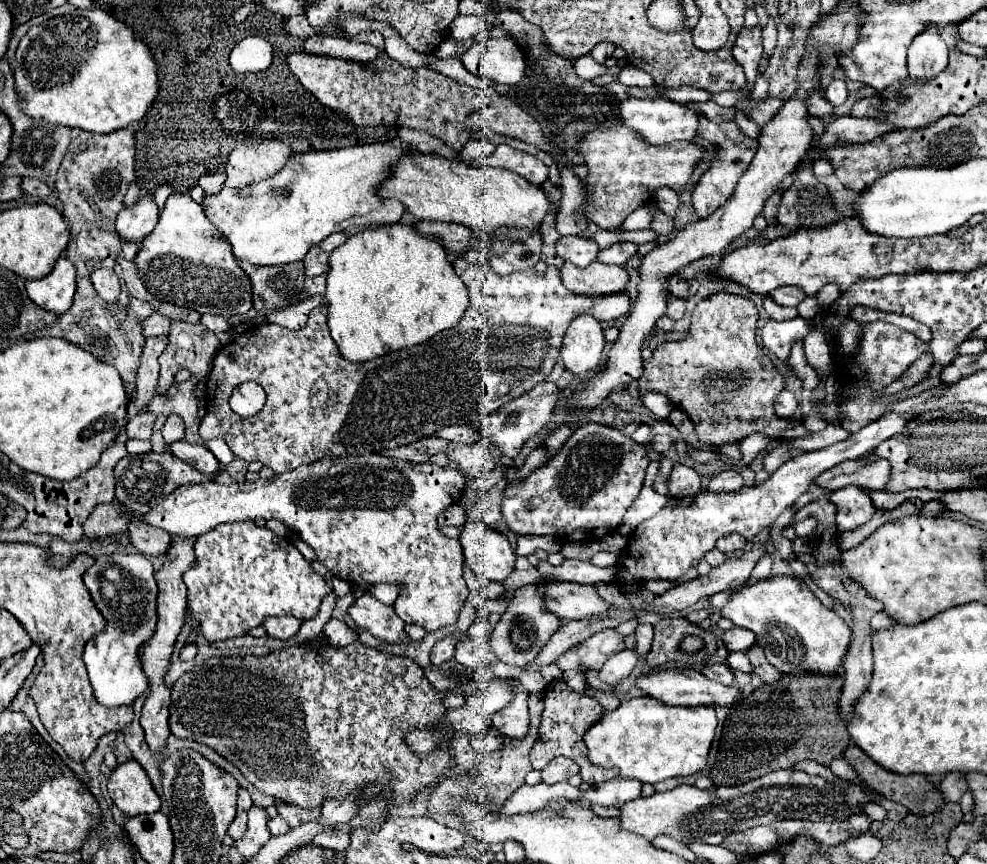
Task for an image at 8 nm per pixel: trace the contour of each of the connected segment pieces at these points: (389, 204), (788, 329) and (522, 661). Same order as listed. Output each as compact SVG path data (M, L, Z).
M401 139L389 141L389 143L375 143L375 145L353 145L353 147L343 147L343 149L329 149L329 151L309 151L309 153L293 153L287 159L287 165L275 175L275 177L267 177L263 181L245 185L243 189L231 189L231 187L223 187L217 195L205 195L203 197L203 209L205 215L211 219L211 223L215 225L215 229L221 233L223 239L229 241L231 251L235 255L237 261L249 261L253 265L283 265L283 263L293 263L293 261L303 261L307 251L311 249L311 245L321 243L327 235L335 233L335 231L347 231L349 227L371 227L371 225L389 225L389 223L397 223L399 217L405 212L404 205L395 199L381 199L375 195L375 189L379 187L381 181L387 179L389 167L399 159L401 153L405 153L407 149L411 149L411 145L407 145Z
M795 317L791 321L767 321L765 327L761 329L761 339L763 339L763 345L771 353L775 353L775 357L783 365L789 365L791 345L797 339L805 339L809 331L811 331L811 323L801 317Z
M541 579L539 583L517 589L517 595L511 601L509 609L503 613L503 617L495 625L495 629L491 633L491 649L493 649L495 657L501 659L503 663L517 665L517 667L531 665L531 661L535 661L535 657L539 655L543 645L549 641L549 637L561 627L561 619L557 619L553 613L549 613L543 605L545 583L549 583L549 579Z

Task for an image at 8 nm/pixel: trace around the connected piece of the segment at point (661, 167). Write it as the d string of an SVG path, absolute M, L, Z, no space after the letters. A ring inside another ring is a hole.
M625 125L591 129L579 141L577 153L583 155L583 163L589 171L587 193L591 193L591 203L583 205L583 211L587 213L587 233L590 233L590 237L604 229L619 229L625 215L653 201L659 187L671 187L679 191L691 177L697 161L703 157L703 149L695 143L675 141L667 145L649 145Z

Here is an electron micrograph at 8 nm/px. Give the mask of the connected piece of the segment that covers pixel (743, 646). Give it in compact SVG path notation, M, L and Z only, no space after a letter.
M733 627L723 633L723 643L729 651L747 651L755 643L755 633L751 633L749 629Z

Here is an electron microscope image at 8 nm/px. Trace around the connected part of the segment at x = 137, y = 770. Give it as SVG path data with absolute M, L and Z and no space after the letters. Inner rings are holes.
M135 761L121 763L109 777L109 795L113 803L129 817L141 813L157 813L161 799L155 793L145 769Z

